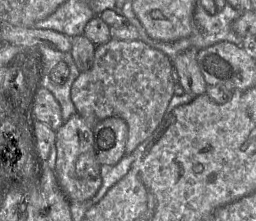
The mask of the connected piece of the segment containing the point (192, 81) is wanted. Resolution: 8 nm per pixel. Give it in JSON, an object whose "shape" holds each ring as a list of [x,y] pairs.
{"shape":[[[189,48],[172,60],[176,81],[186,93],[193,97],[205,94],[207,88],[207,83],[197,62],[197,52],[197,48]]]}

